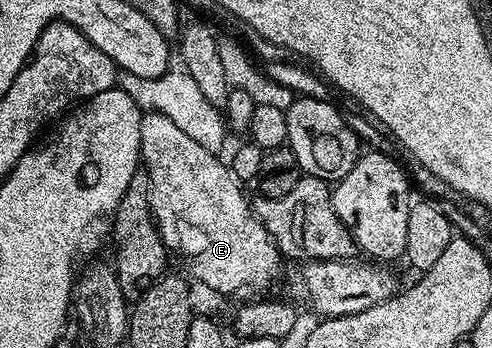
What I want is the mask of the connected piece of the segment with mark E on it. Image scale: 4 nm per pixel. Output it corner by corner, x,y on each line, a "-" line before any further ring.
154,111
143,113
141,131
142,160
151,176
151,212
168,250
184,253
195,264
195,273
211,289
219,293
239,293
242,289
263,289
279,273
281,252
267,226
255,216
249,201
243,198
240,182
226,164
218,161
210,149
201,147
197,139
189,139
173,119

